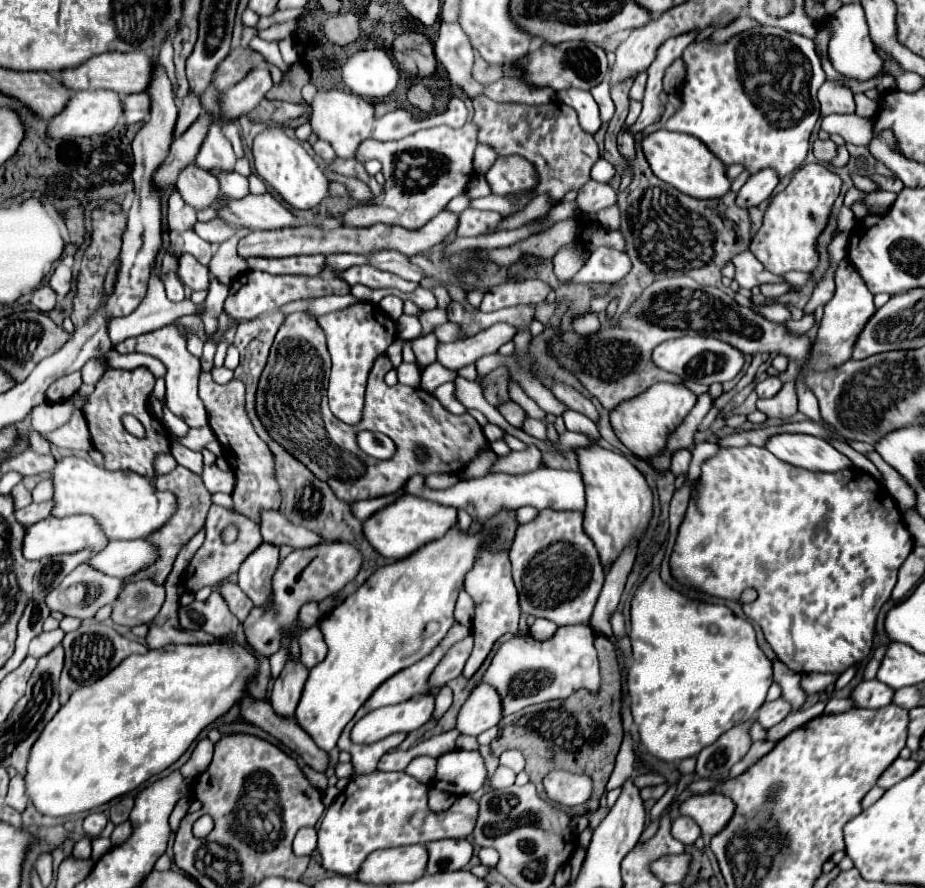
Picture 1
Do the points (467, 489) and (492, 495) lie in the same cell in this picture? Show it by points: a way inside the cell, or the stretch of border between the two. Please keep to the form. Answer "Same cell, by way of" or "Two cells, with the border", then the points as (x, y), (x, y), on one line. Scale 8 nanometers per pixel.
Same cell, by way of (493, 493)

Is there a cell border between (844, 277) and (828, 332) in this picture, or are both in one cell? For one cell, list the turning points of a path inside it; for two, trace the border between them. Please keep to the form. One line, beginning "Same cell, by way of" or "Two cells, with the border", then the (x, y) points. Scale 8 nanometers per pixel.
Same cell, by way of (842, 306)

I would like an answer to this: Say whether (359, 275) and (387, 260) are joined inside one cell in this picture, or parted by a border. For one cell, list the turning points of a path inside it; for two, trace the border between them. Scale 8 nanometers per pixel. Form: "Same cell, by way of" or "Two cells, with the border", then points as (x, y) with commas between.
Two cells, with the border (370, 264), (373, 267), (376, 267), (377, 269), (394, 273), (396, 276), (402, 277), (407, 281), (411, 281), (413, 285)

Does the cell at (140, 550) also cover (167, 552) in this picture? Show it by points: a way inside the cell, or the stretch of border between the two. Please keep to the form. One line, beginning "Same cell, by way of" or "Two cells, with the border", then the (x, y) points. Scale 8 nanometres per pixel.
Two cells, with the border (124, 580), (125, 577), (137, 574), (141, 569), (147, 568), (157, 560), (158, 550), (156, 550), (152, 543), (144, 539)

